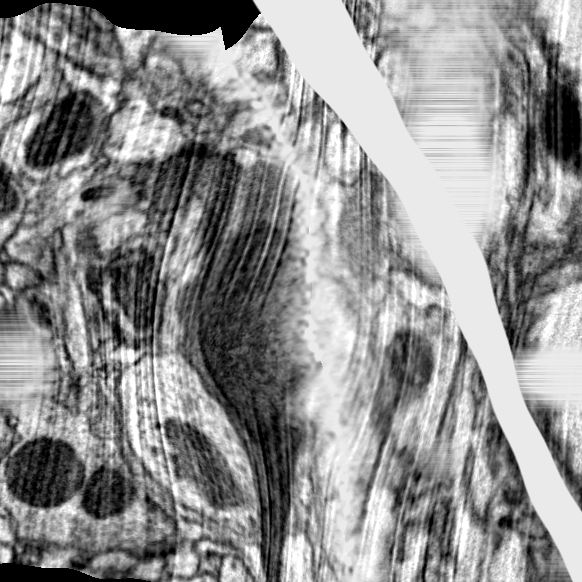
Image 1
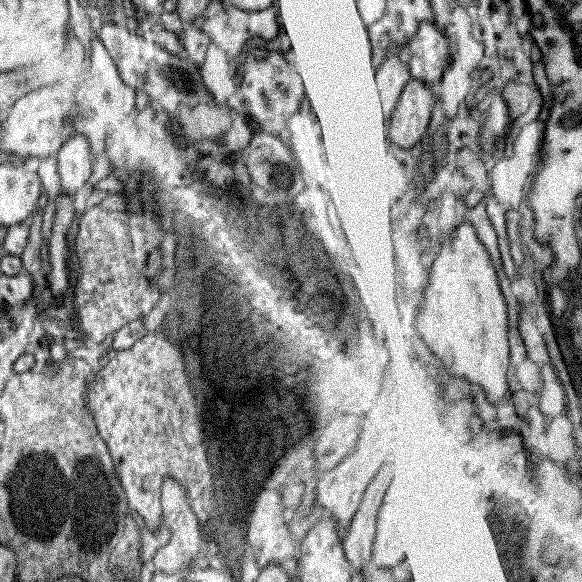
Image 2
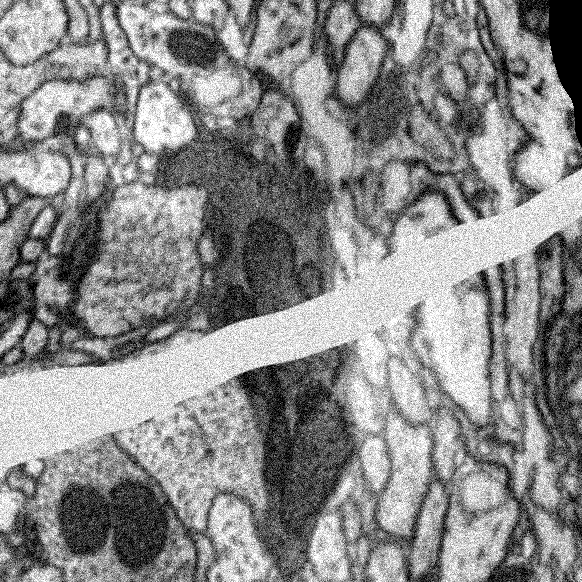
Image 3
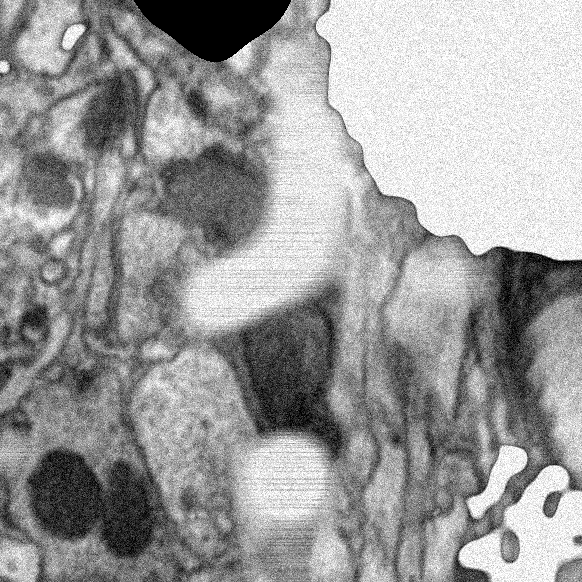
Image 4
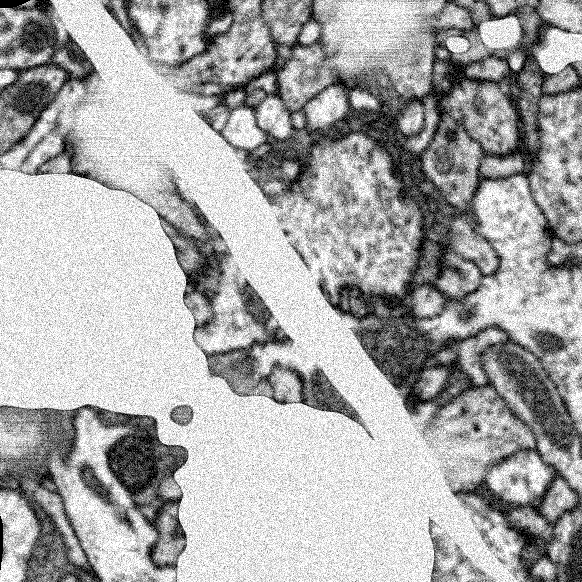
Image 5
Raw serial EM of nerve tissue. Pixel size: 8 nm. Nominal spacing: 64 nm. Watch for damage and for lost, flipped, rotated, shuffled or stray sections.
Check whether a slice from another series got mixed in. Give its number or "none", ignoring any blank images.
5

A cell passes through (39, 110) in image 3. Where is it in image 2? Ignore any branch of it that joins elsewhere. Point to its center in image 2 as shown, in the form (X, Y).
(43, 123)

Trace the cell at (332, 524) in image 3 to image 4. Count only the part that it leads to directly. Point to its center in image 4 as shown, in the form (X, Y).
(329, 565)

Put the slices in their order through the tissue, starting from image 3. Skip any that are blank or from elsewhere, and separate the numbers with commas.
3, 2, 4, 1

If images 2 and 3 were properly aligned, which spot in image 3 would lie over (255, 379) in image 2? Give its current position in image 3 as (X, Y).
(312, 406)

